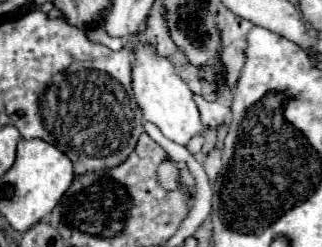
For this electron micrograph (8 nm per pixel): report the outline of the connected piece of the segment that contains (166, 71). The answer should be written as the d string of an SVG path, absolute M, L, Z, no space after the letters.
M137 43L133 53L135 53L135 61L133 61L133 71L131 71L131 79L133 79L131 87L133 87L139 109L143 111L143 121L157 125L167 139L179 145L187 145L193 135L203 131L203 123L199 119L199 111L193 101L191 89L179 77L179 73L175 71L175 65L167 57L157 53L155 45Z

